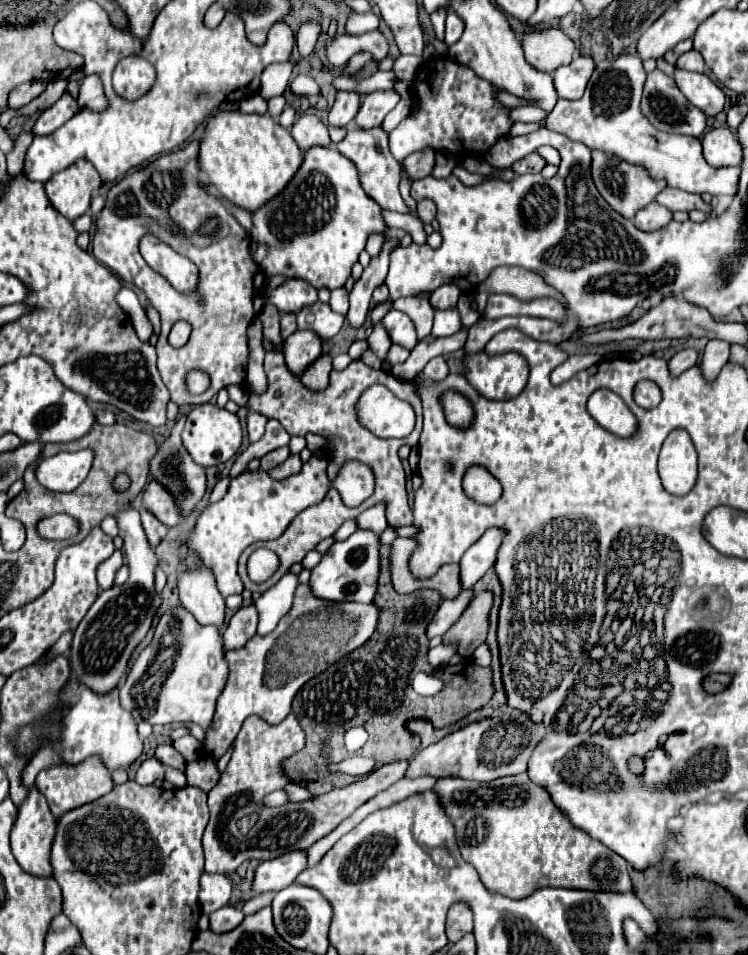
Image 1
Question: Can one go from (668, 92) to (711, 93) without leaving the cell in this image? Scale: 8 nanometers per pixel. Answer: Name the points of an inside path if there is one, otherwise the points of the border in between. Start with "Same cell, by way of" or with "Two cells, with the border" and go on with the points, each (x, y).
Two cells, with the border (673, 75), (679, 90), (685, 95), (685, 98), (693, 106), (700, 108), (701, 112), (704, 112), (708, 118)

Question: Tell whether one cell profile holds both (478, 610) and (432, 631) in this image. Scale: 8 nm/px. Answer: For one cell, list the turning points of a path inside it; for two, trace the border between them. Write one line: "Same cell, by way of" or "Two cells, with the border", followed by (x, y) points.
Two cells, with the border (443, 635), (459, 620), (477, 592)

